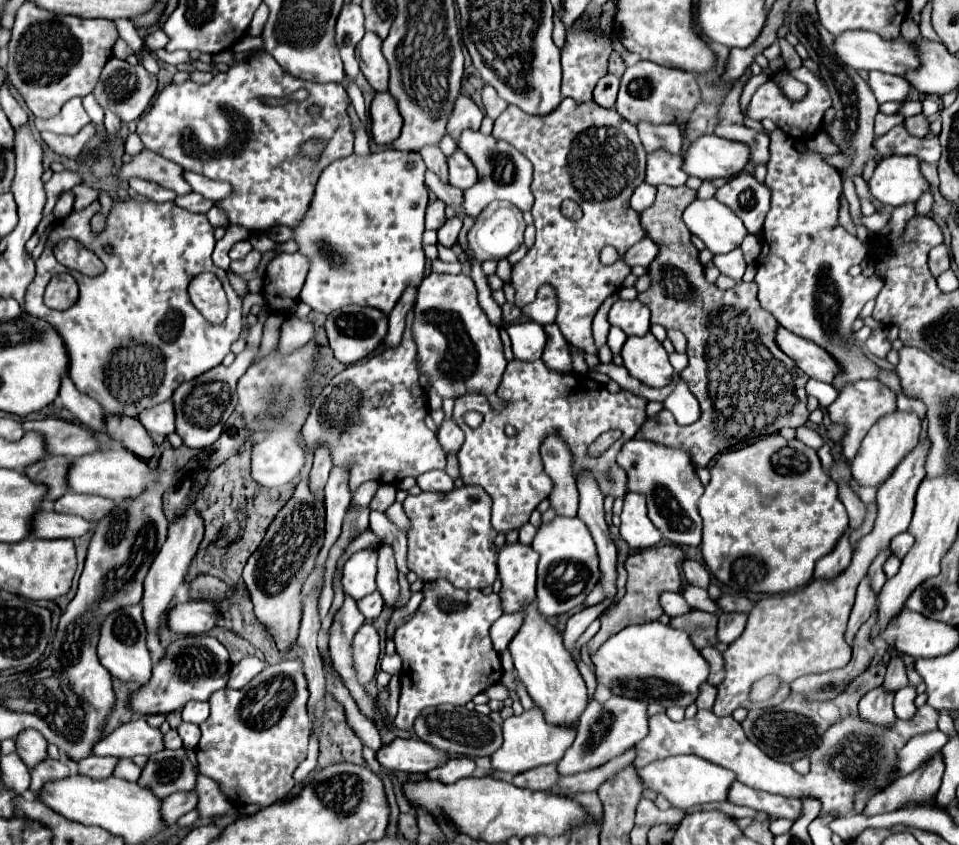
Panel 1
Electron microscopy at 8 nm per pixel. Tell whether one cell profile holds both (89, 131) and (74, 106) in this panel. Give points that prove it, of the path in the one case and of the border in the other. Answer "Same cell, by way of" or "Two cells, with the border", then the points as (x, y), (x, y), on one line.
Two cells, with the border (39, 134), (44, 131), (49, 131), (52, 133), (57, 133), (58, 135), (77, 135), (86, 125), (88, 125), (88, 123), (91, 122)

